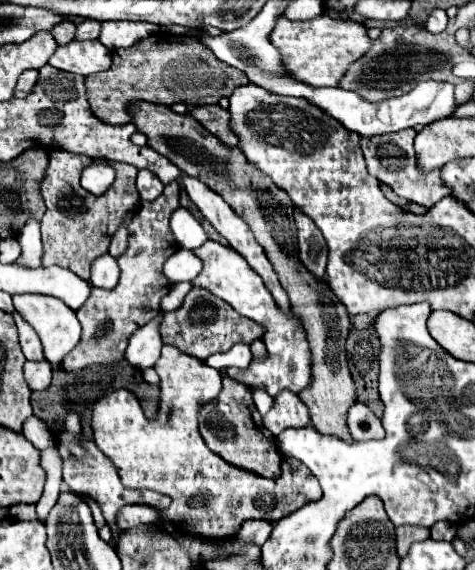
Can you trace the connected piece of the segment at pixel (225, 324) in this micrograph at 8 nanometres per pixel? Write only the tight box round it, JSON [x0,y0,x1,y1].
[161,289,265,361]

